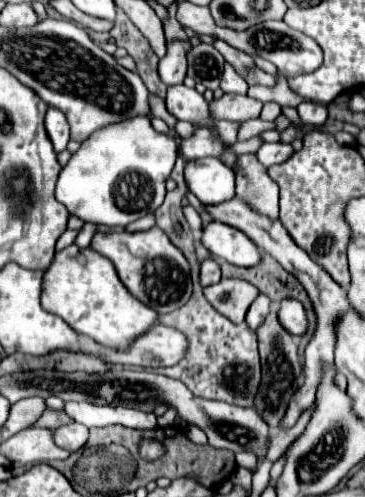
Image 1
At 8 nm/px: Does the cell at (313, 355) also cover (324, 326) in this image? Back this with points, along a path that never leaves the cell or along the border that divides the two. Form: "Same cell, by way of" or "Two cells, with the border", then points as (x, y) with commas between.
Same cell, by way of (317, 341)

